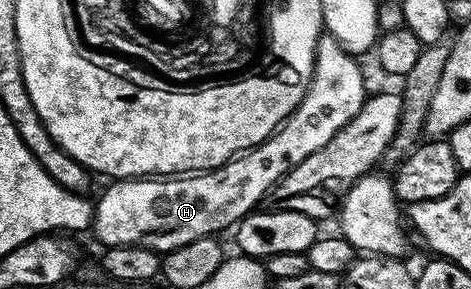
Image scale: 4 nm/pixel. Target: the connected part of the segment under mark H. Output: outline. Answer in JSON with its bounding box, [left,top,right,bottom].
[92,33,368,253]

